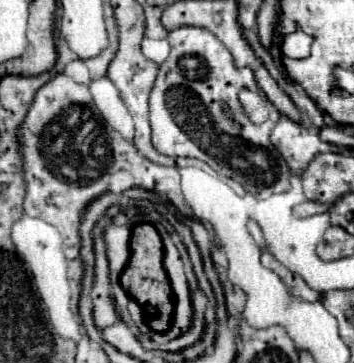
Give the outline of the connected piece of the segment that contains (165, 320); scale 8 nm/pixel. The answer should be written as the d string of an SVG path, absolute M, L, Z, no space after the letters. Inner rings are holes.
M141 223L133 229L131 233L131 257L129 263L125 265L123 273L121 273L121 285L123 289L141 305L151 305L157 309L157 315L147 319L147 325L153 331L165 331L169 327L171 315L173 315L173 293L171 293L171 285L169 285L169 277L163 269L163 243L161 237L157 233L157 229L151 223Z

